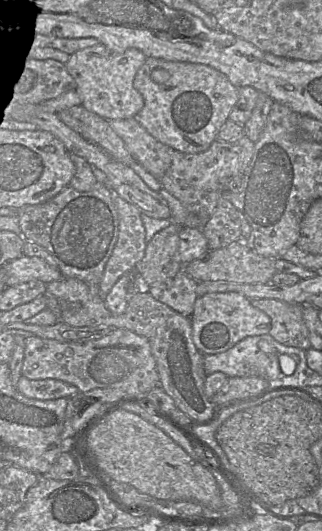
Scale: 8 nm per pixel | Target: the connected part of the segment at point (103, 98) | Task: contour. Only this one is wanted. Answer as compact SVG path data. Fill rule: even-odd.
M98 44L81 49L70 55L65 67L75 81L75 91L81 99L81 105L90 112L106 120L135 117L144 105L142 95L134 88L134 77L147 57L138 49L130 48L122 53L114 53L104 45Z

